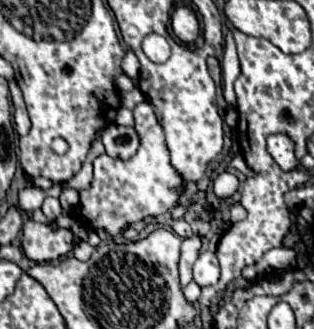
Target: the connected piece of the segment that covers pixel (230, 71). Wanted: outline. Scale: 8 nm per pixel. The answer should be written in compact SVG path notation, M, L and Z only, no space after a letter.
M229 27L225 36L224 57L222 57L222 77L224 77L224 97L230 107L236 107L236 95L232 85L238 75L240 75L240 63L236 55L232 28Z

